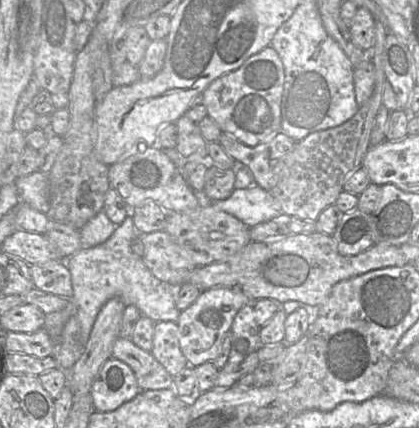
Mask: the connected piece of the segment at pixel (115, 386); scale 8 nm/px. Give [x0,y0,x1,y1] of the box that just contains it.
[91,358,139,412]

